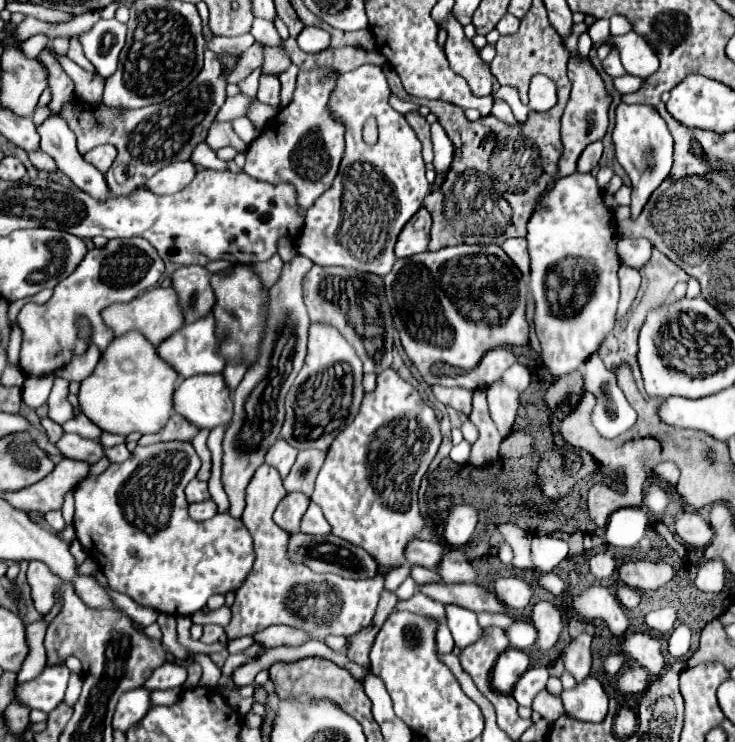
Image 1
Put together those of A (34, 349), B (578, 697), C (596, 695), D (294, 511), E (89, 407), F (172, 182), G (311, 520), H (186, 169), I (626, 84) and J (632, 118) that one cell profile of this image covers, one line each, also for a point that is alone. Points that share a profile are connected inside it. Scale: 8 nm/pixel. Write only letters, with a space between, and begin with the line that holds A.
A
B C
D
E
F H
G
I
J

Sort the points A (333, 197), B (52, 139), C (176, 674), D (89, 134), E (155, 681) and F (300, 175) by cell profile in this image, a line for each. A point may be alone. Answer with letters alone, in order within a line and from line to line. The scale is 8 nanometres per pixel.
A
B
C E
D
F

